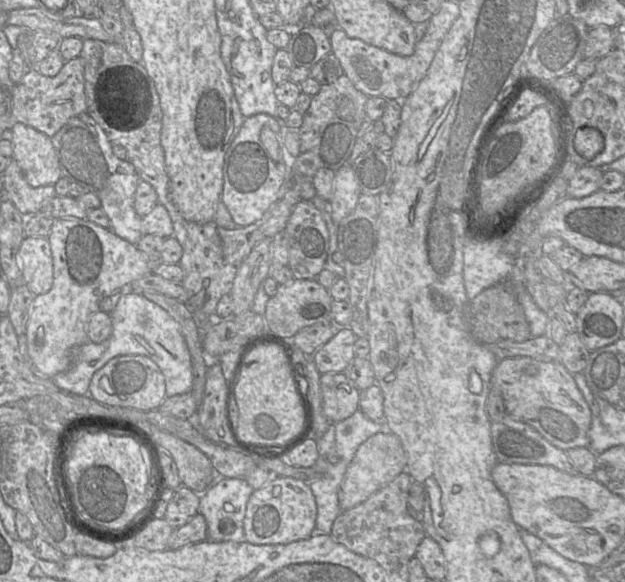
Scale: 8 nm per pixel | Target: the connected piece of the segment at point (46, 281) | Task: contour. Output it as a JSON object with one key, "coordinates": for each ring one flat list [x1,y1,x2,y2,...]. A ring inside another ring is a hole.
{"coordinates":[[25,237,18,250,22,279,34,296,45,294,53,285,53,259,48,238]]}

